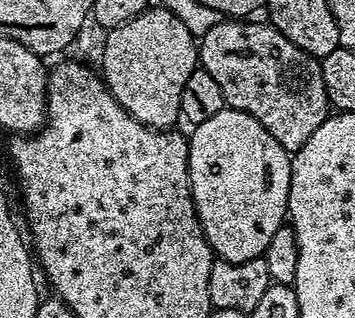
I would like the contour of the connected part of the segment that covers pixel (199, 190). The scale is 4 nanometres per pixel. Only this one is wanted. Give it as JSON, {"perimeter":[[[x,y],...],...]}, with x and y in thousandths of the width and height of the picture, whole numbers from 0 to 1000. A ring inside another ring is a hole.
{"perimeter":[[[651,340],[617,346],[606,365],[592,365],[592,377],[569,377],[569,390],[541,396],[535,415],[541,421],[535,418],[530,434],[530,550],[535,553],[541,626],[552,645],[558,692],[575,720],[580,755],[597,774],[600,802],[623,824],[656,824],[659,830],[682,830],[693,818],[741,811],[749,780],[761,780],[761,755],[772,755],[772,730],[783,730],[783,717],[803,708],[811,686],[817,541],[823,538],[823,500],[814,475],[800,472],[794,453],[783,453],[783,440],[772,440],[772,428],[761,428],[761,415],[749,415],[749,403],[738,403],[738,390],[727,390],[727,377],[715,377],[715,365]]]}

